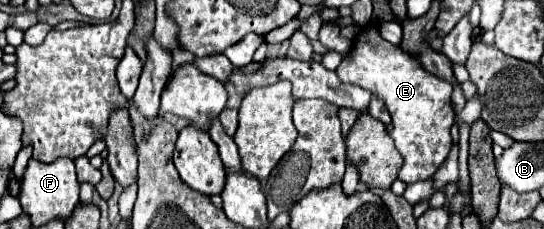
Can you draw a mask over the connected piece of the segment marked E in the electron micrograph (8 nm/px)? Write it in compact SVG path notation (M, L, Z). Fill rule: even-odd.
M396 21L380 23L380 31L376 23L370 23L356 35L352 55L342 59L342 63L336 69L336 75L340 77L340 81L368 89L372 95L384 101L388 113L392 115L394 125L390 137L394 139L396 149L404 157L404 165L398 171L398 179L402 179L404 183L416 183L430 179L452 147L450 137L450 127L454 125L454 107L450 103L452 85L428 73L412 53L400 47L400 43L402 43L400 23Z

